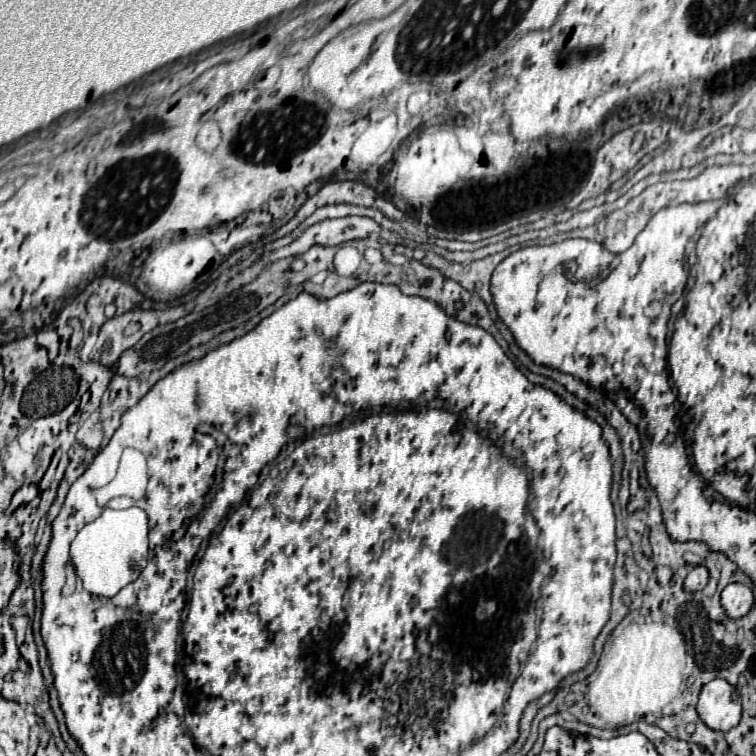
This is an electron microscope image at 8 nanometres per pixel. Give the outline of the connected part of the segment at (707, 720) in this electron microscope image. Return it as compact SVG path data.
M713 679L703 685L697 701L699 719L713 731L729 731L739 725L741 697L725 679Z

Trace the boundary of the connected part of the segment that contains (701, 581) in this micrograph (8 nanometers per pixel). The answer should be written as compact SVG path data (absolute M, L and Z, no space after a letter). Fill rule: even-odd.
M699 565L699 567L695 567L695 569L685 577L683 589L689 591L689 593L701 591L701 589L707 585L707 579L709 579L709 571L707 571L707 567Z

